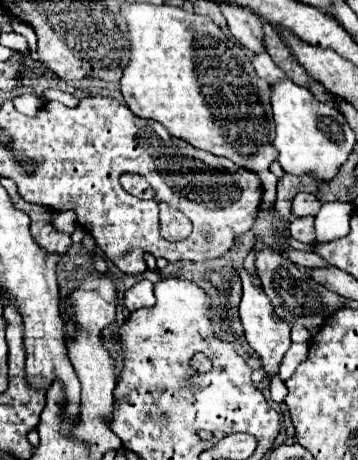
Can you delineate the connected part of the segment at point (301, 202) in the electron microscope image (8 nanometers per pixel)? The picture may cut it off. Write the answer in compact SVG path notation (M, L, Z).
M299 193L293 199L293 215L295 217L309 217L309 215L315 217L319 209L321 209L321 201L311 193Z

